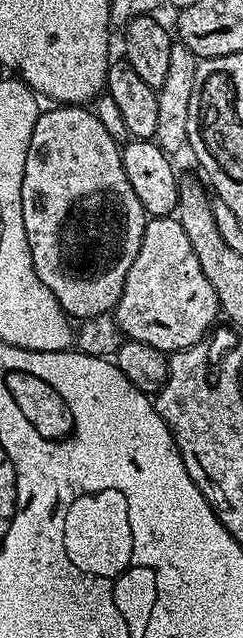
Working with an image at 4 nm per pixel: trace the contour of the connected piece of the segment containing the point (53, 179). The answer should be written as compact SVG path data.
M70 110L64 111L63 116L48 115L39 128L37 138L33 142L33 150L29 158L27 171L27 197L25 198L25 226L29 230L29 242L33 242L33 254L37 258L37 266L41 270L41 278L49 282L49 290L65 302L69 314L75 316L76 321L84 325L104 320L110 316L118 317L123 311L123 303L127 297L127 287L131 281L133 270L137 270L137 262L141 262L141 254L145 254L147 234L149 231L149 217L145 206L141 206L141 198L137 198L137 190L133 190L133 182L129 182L129 170L124 153L119 153L115 140L87 114L80 114Z

